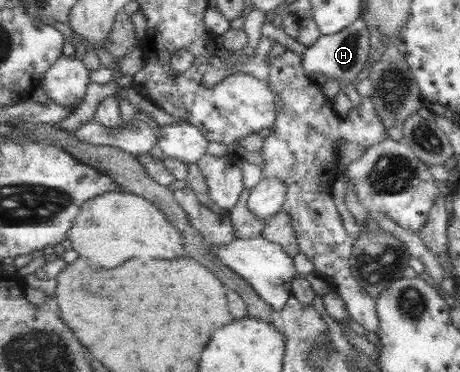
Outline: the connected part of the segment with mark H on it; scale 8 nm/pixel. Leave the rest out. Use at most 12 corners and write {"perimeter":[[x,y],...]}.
{"perimeter":[[361,16],[303,52],[311,76],[354,80],[370,58]]}

